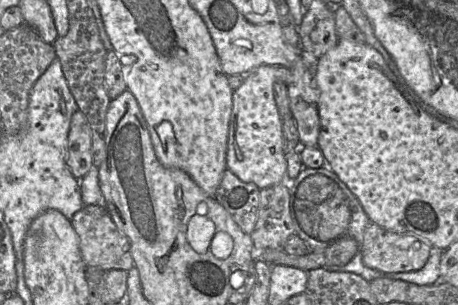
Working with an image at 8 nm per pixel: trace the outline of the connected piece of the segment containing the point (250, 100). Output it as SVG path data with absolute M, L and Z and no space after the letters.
M261 65L253 69L247 73L243 84L233 91L226 167L242 182L254 183L259 189L287 181L287 161L283 152L283 121L274 98L275 82L284 82L284 76L279 75L279 67L283 66Z

